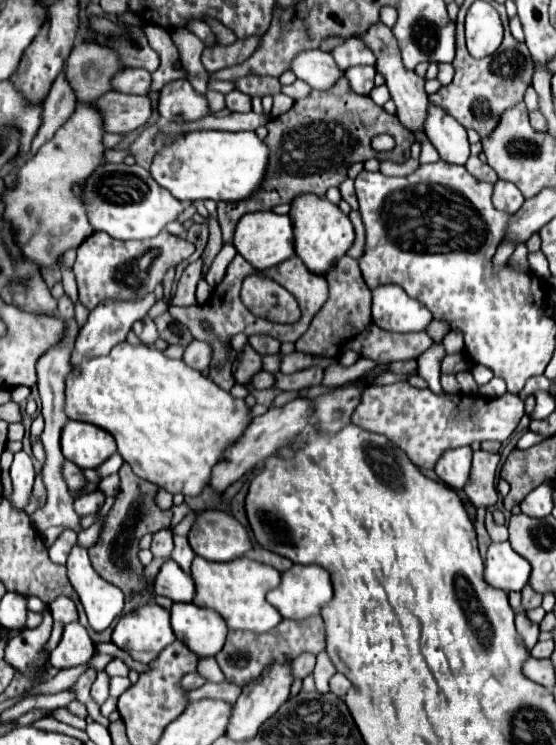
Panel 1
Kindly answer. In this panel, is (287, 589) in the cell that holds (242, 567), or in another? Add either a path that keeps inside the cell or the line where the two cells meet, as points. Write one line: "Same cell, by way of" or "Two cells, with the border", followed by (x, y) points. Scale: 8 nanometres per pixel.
Two cells, with the border (281, 573), (280, 584), (266, 594), (266, 600), (280, 612), (283, 619)

